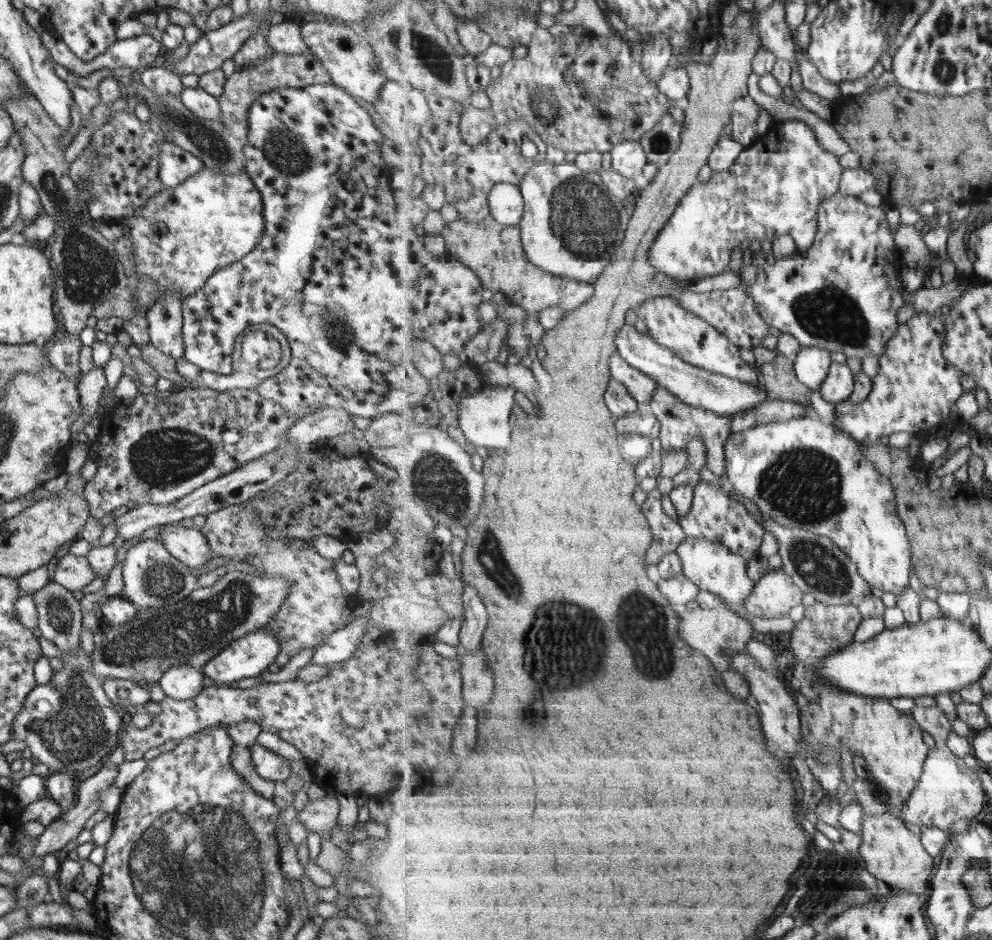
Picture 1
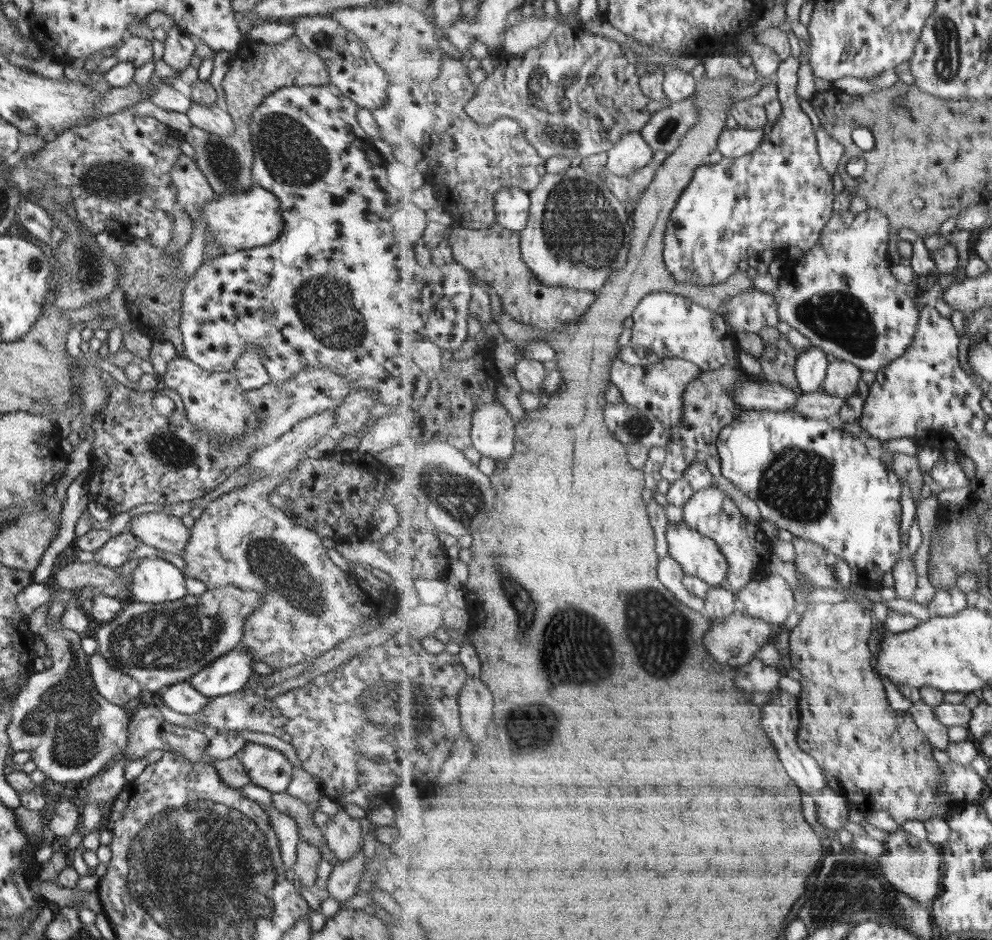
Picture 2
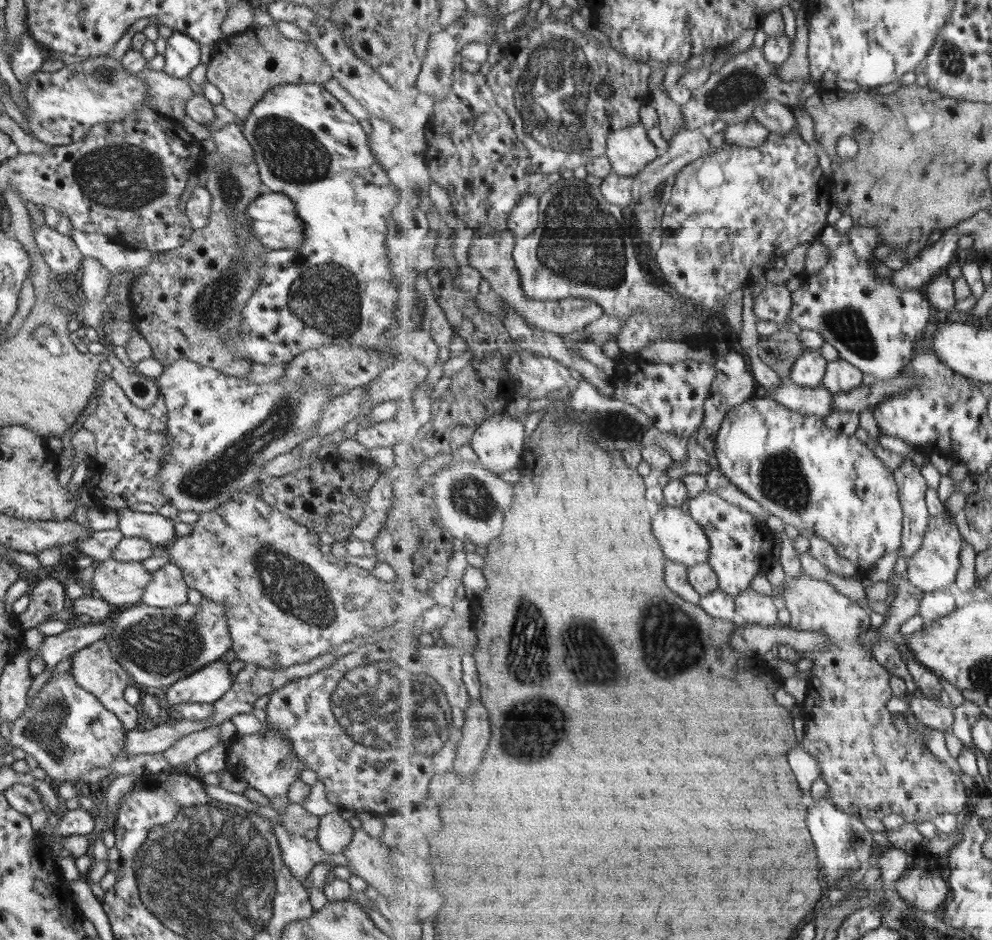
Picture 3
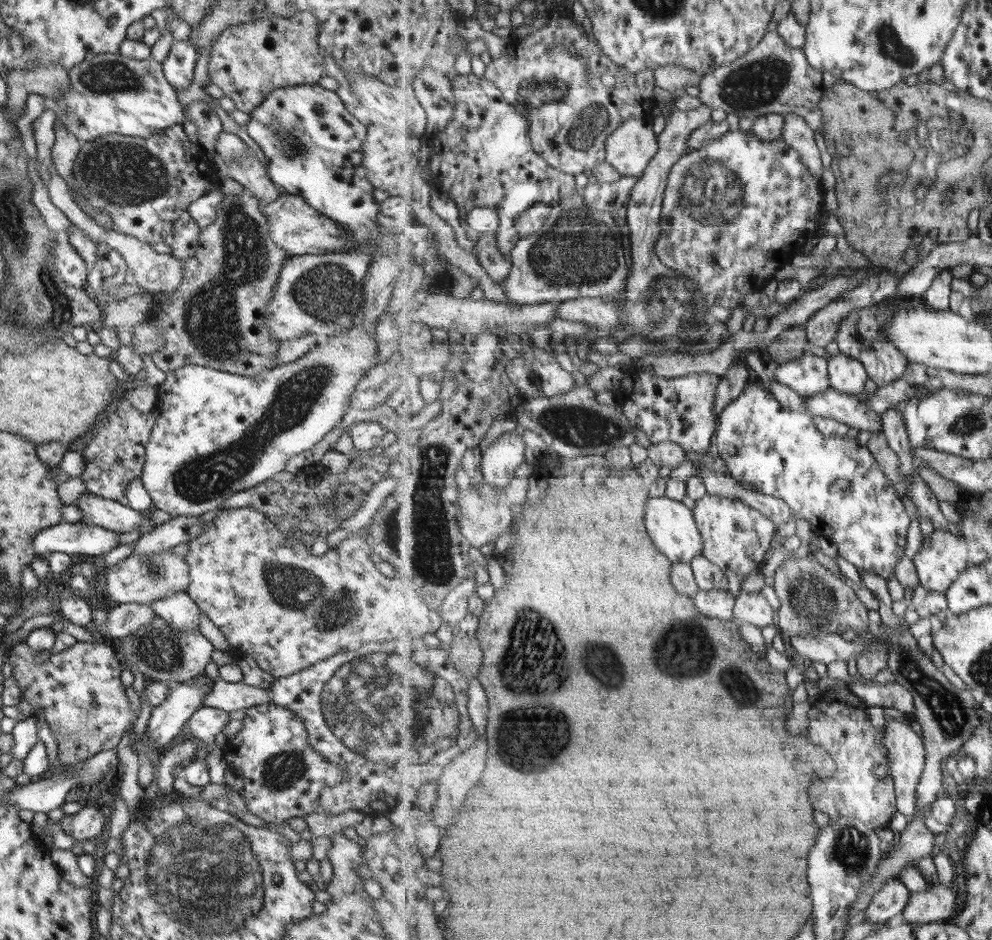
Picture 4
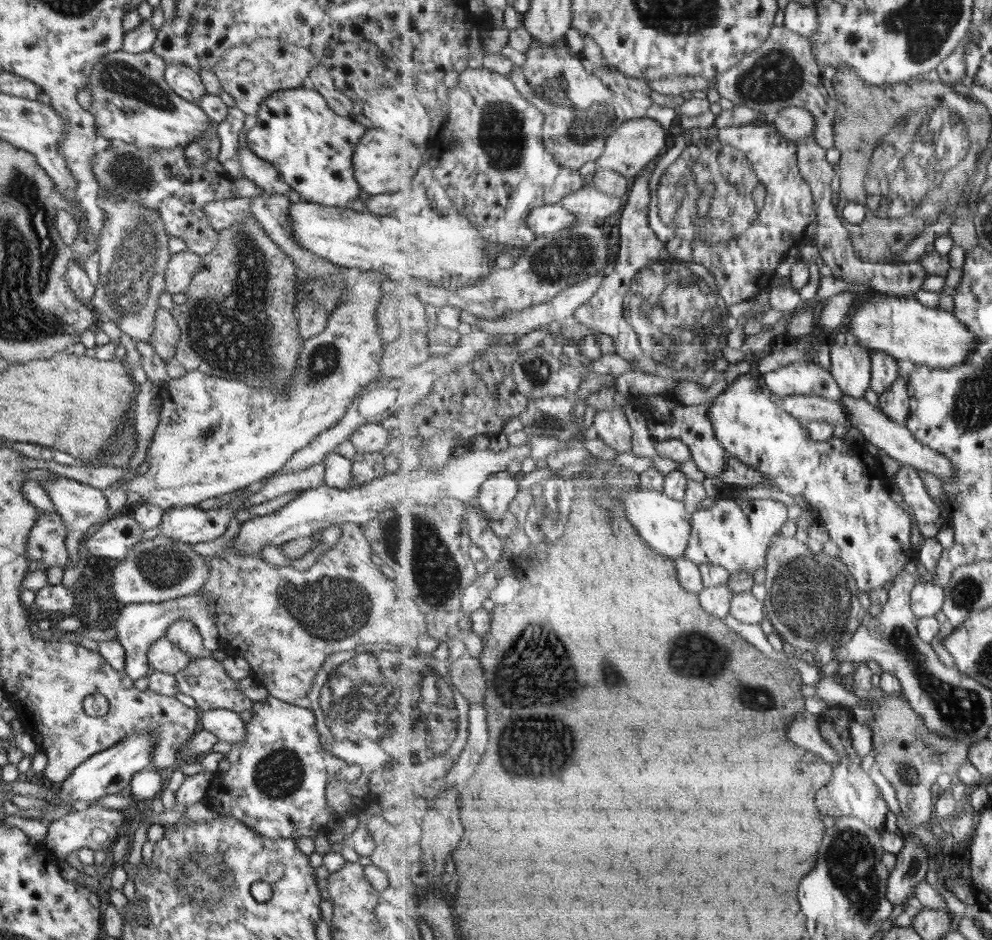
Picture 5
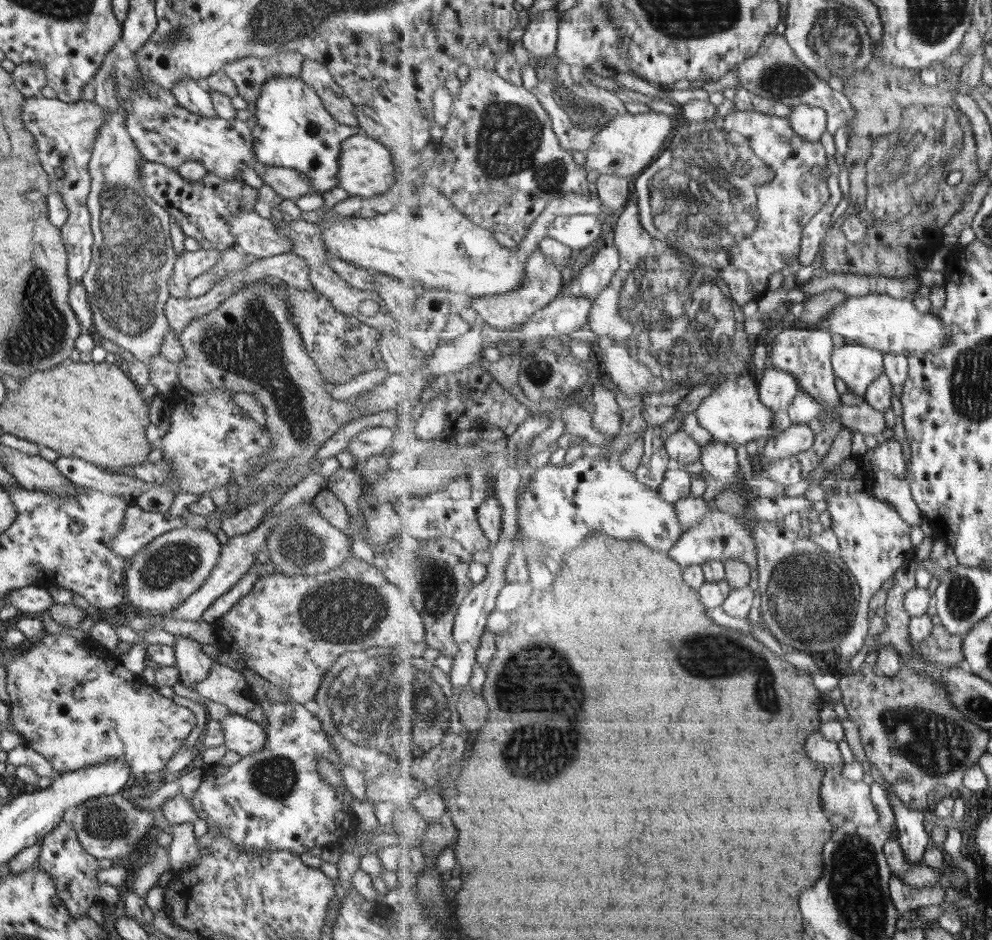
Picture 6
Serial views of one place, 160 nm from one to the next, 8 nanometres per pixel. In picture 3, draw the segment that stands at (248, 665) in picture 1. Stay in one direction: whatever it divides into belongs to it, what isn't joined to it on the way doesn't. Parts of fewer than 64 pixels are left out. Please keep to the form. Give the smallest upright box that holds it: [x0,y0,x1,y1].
[162,661,233,719]

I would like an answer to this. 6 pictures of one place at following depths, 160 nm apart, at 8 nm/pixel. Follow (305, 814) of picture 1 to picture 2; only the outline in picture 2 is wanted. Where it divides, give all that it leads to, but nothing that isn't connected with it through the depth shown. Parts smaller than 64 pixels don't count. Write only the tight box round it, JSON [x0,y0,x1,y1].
[323,804,363,861]

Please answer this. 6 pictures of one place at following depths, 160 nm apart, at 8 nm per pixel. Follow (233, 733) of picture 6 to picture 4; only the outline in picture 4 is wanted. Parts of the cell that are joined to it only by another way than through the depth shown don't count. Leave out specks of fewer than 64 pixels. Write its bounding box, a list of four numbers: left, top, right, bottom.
[184,706,229,757]

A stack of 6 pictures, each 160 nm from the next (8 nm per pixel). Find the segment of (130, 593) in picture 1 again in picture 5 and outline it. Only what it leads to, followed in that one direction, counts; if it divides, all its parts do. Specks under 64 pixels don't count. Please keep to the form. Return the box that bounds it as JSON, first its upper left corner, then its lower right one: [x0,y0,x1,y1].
[164,619,206,660]

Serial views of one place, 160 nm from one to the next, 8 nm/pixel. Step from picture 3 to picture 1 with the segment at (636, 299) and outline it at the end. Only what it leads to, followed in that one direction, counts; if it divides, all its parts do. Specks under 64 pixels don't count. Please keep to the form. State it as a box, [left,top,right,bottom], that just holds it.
[519,160,632,284]

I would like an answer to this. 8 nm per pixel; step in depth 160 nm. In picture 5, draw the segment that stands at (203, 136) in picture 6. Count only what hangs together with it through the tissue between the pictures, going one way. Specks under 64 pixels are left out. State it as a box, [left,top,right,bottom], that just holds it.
[85,50,209,150]

